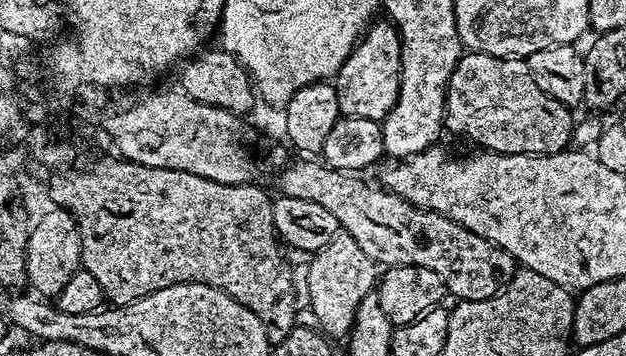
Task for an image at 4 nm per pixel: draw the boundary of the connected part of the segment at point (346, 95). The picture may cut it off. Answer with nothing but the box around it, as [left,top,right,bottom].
[333,22,401,121]

